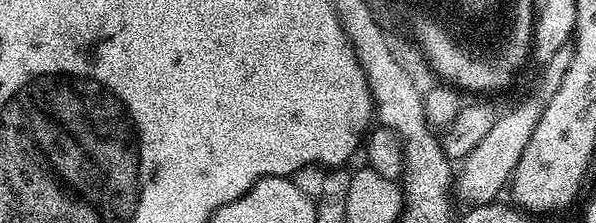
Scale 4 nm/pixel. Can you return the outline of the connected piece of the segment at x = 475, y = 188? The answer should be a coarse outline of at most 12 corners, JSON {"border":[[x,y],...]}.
{"border":[[573,49],[541,63],[520,104],[499,113],[454,178],[469,205],[513,177]]}

